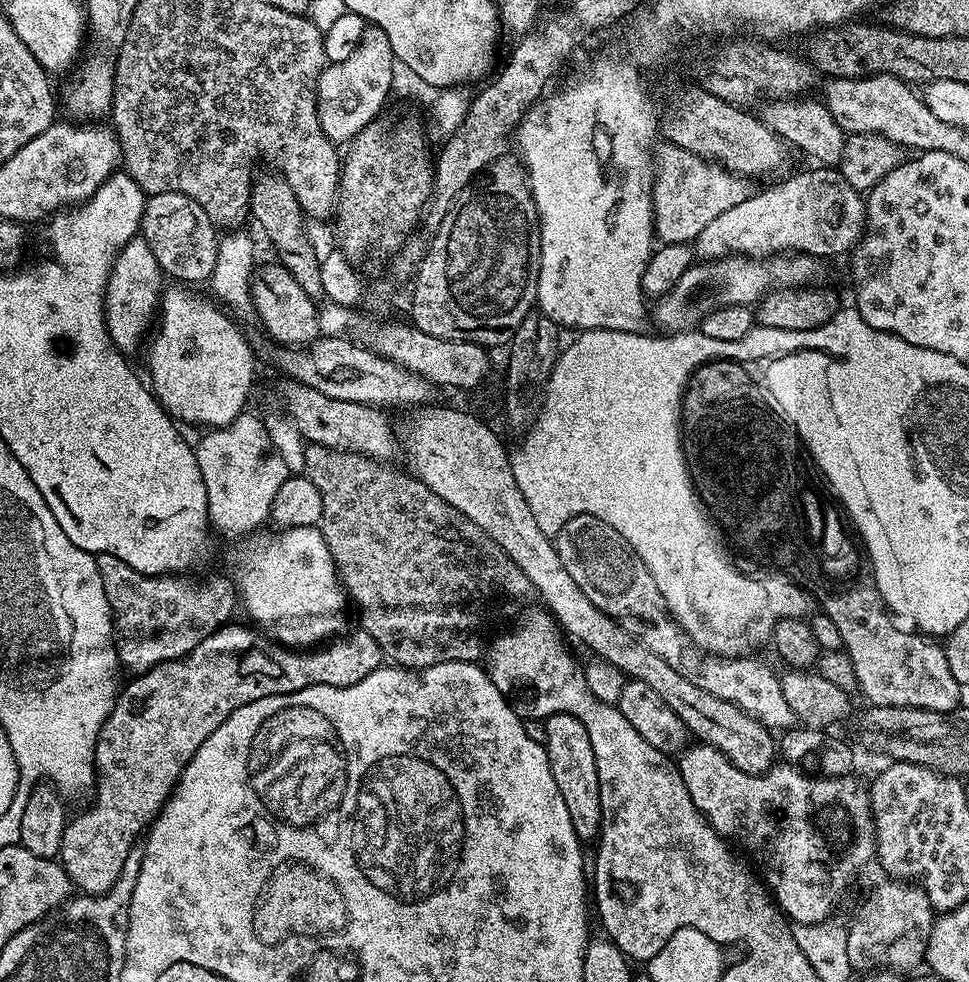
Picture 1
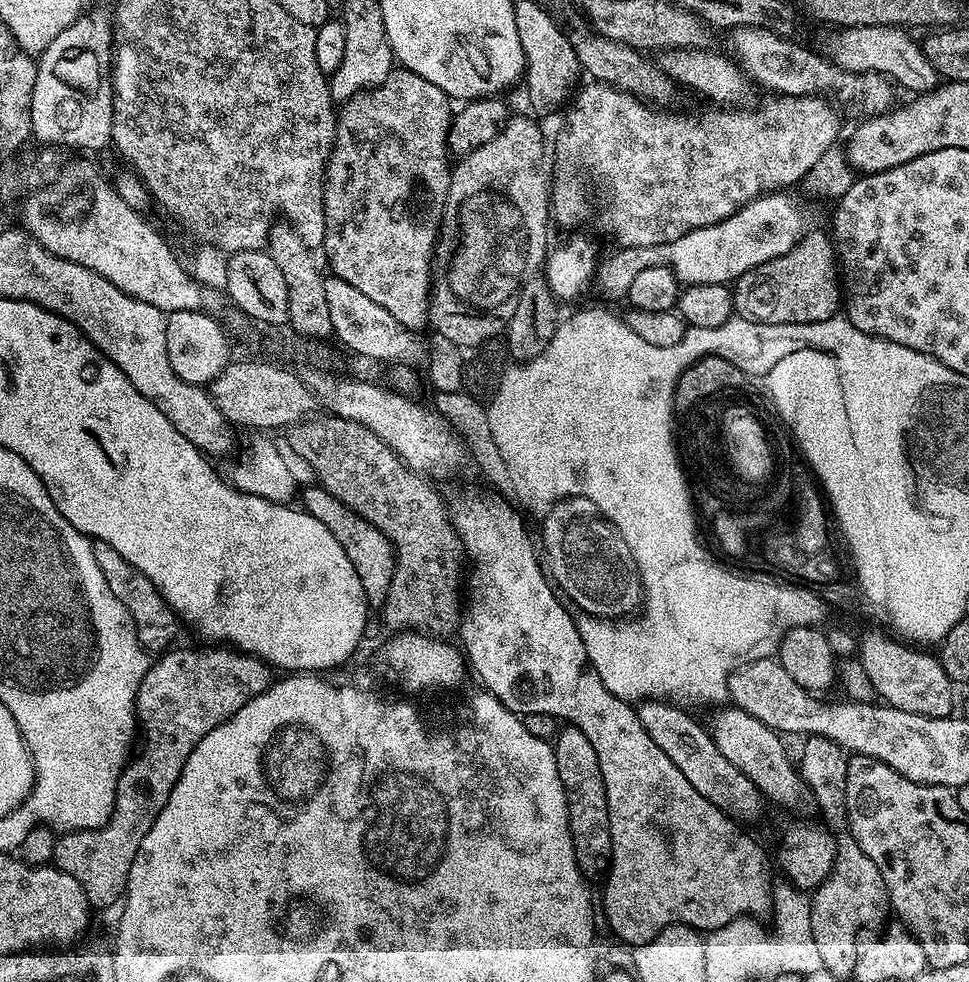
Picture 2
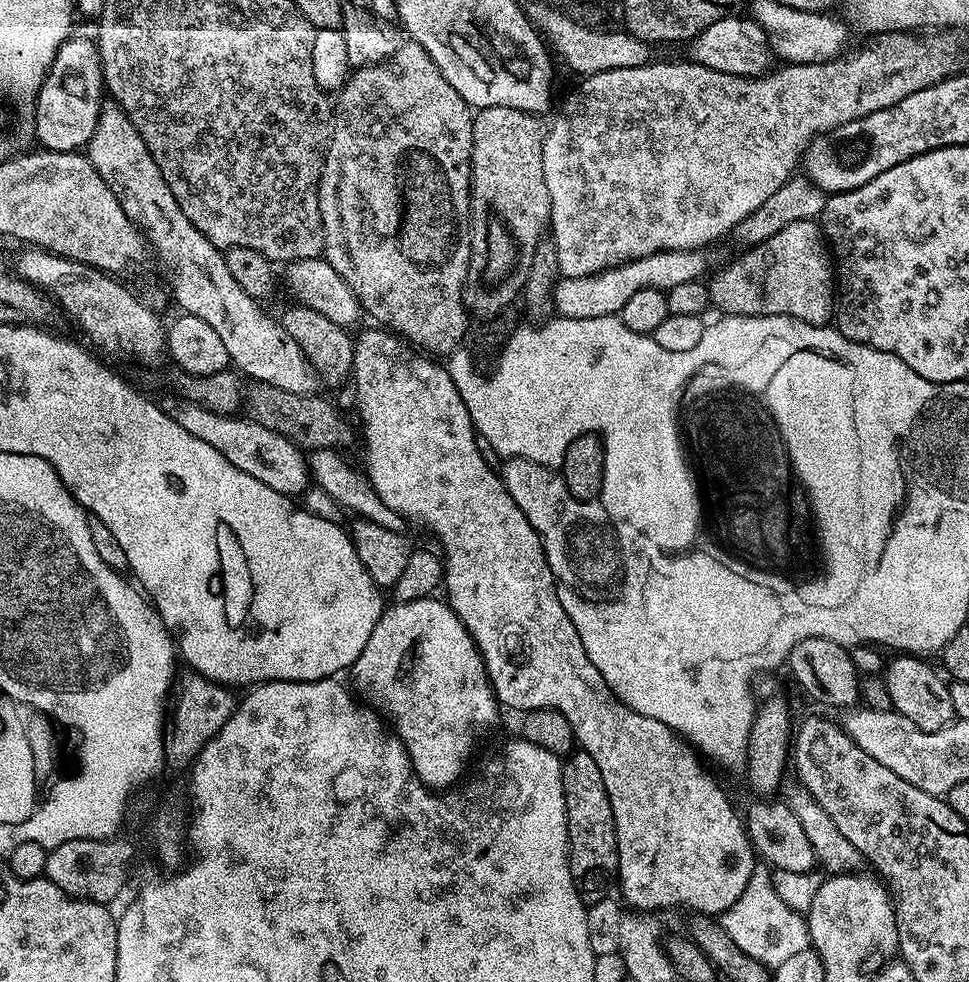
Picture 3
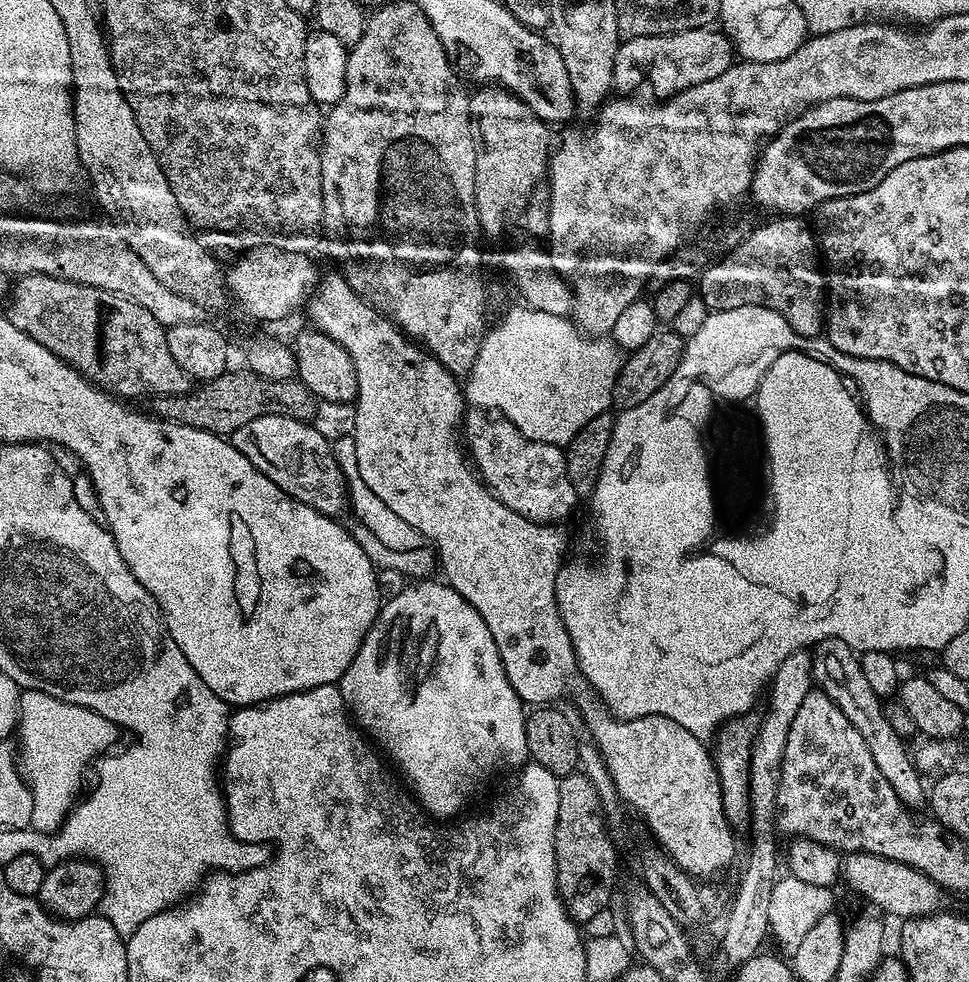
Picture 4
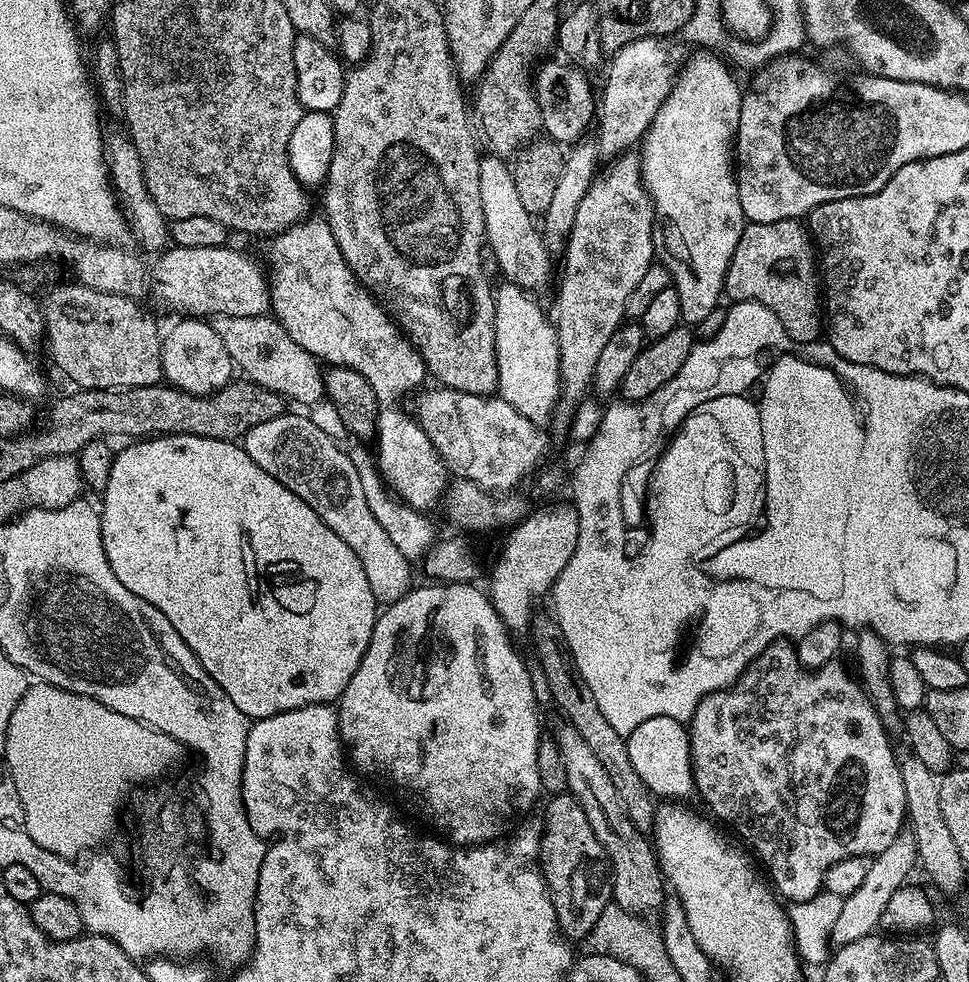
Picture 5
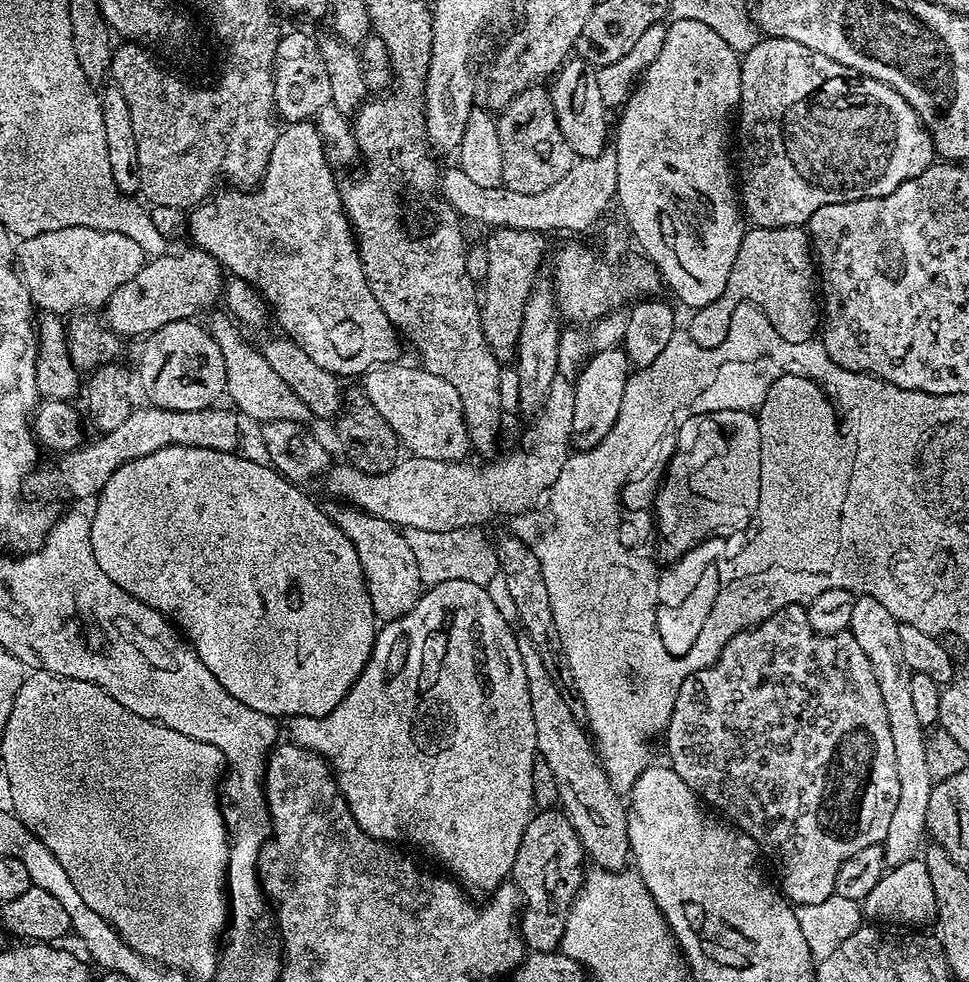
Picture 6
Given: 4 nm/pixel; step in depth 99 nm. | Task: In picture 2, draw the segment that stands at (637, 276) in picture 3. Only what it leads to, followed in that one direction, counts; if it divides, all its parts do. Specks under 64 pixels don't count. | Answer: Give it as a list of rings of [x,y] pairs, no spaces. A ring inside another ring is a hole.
[[[783,191],[769,192],[766,196],[760,196],[752,200],[746,206],[742,206],[730,218],[718,222],[714,226],[702,226],[698,230],[690,230],[690,234],[682,234],[682,238],[674,238],[674,242],[662,242],[658,246],[630,246],[629,248],[617,247],[616,254],[608,261],[601,263],[597,269],[595,287],[600,287],[600,292],[608,300],[623,301],[630,290],[630,282],[634,277],[650,266],[662,266],[663,264],[680,281],[681,285],[690,284],[727,284],[731,285],[742,274],[786,254],[800,243],[805,235],[804,216],[800,208]]]

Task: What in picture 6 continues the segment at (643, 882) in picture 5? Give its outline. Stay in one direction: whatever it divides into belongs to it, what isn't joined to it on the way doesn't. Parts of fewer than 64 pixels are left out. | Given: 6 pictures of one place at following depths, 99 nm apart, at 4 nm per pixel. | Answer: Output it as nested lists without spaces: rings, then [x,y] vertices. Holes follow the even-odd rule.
[[[516,637],[522,670],[526,674],[526,690],[530,692],[530,711],[534,718],[534,734],[539,759],[550,770],[558,790],[558,804],[574,826],[587,859],[607,872],[622,872],[629,867],[632,847],[628,837],[628,810],[621,793],[610,786],[604,768],[585,727],[564,701],[564,692],[556,685],[553,671],[546,667],[530,638]]]

